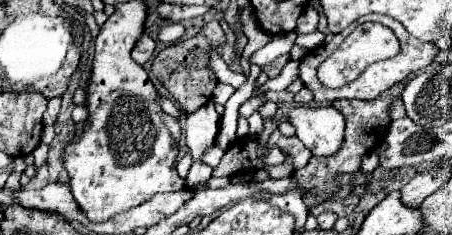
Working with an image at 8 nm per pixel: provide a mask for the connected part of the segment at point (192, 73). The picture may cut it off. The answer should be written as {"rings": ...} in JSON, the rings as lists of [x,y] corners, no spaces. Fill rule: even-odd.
{"rings":[[[209,22],[201,28],[201,32],[195,38],[189,38],[185,42],[173,44],[173,46],[167,46],[153,58],[151,72],[155,74],[155,78],[167,88],[167,92],[173,96],[173,100],[187,114],[199,110],[203,104],[207,104],[211,100],[211,92],[217,84],[217,78],[207,68],[207,50],[215,48],[223,40],[225,40],[225,36],[223,36],[223,30],[221,30],[219,22]]]}

